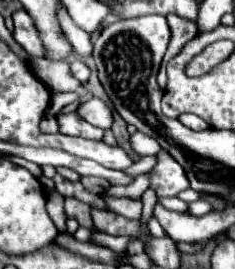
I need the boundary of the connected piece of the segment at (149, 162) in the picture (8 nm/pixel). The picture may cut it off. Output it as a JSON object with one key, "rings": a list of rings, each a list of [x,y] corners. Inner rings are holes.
{"rings":[[[149,155],[149,157],[141,157],[141,159],[137,159],[135,161],[135,167],[133,169],[125,169],[125,173],[129,173],[129,175],[133,175],[133,177],[137,177],[139,173],[147,173],[147,171],[151,171],[153,169],[153,165],[157,163],[157,155]]]}

